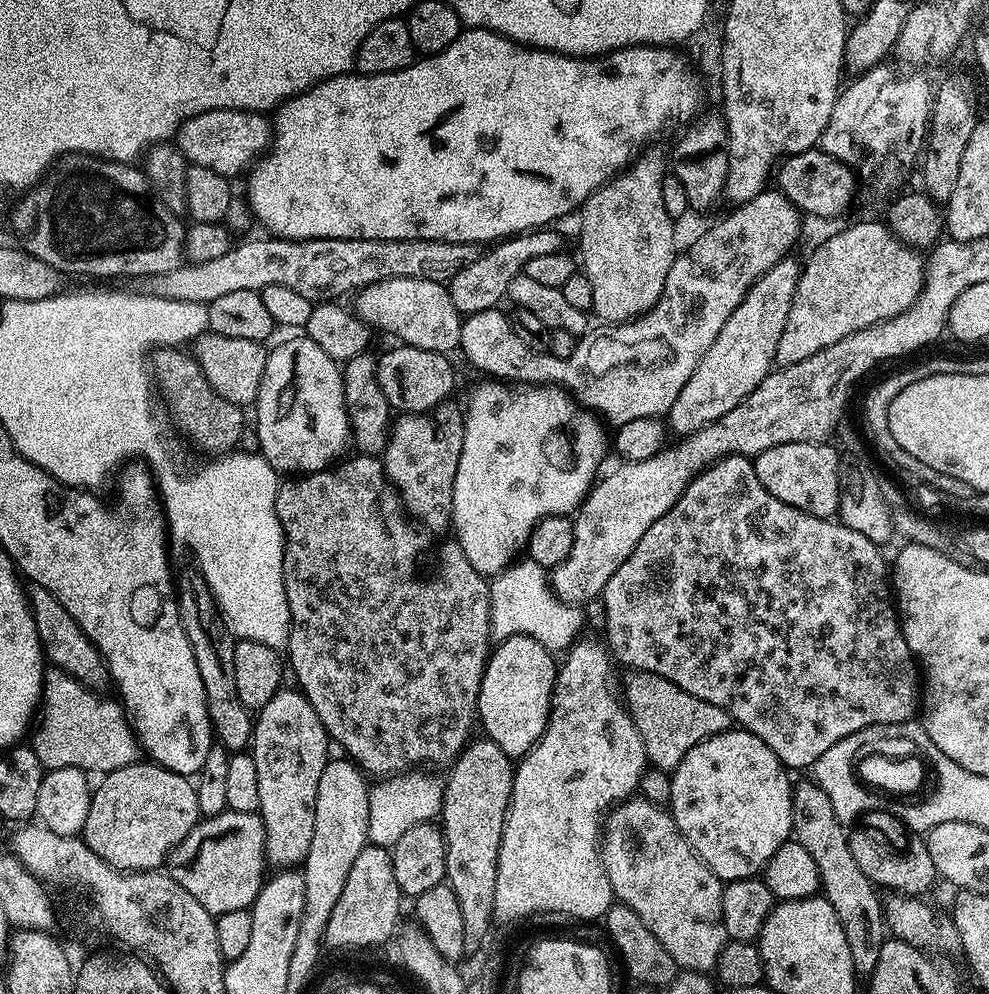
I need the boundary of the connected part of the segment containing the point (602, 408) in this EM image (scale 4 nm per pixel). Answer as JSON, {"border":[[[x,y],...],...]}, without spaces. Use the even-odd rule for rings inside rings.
{"border":[[[767,188],[755,195],[750,202],[737,204],[731,209],[725,220],[720,220],[717,224],[712,224],[688,249],[681,251],[677,255],[676,260],[670,266],[670,274],[666,274],[666,286],[662,290],[662,294],[658,298],[658,302],[654,307],[645,312],[643,316],[637,316],[636,319],[628,321],[626,324],[604,324],[603,326],[593,327],[584,333],[576,341],[576,349],[574,354],[570,354],[570,358],[558,358],[551,354],[545,354],[540,348],[531,348],[526,346],[526,342],[522,342],[522,338],[518,338],[518,334],[514,334],[512,323],[508,321],[508,312],[499,308],[491,308],[490,310],[482,310],[481,312],[469,312],[463,317],[460,325],[460,346],[463,350],[465,358],[469,365],[480,372],[488,372],[489,377],[514,384],[550,384],[558,388],[565,389],[569,396],[580,405],[581,408],[587,408],[590,412],[599,414],[609,425],[619,426],[626,422],[634,422],[634,418],[657,418],[663,417],[669,410],[670,406],[674,406],[674,398],[678,398],[678,394],[682,394],[682,386],[686,386],[686,382],[690,382],[690,374],[694,374],[694,370],[698,366],[698,362],[706,354],[706,350],[710,350],[710,346],[714,346],[714,338],[718,338],[718,330],[722,330],[722,326],[726,326],[726,318],[730,318],[730,314],[738,306],[738,302],[742,302],[742,298],[747,294],[748,288],[757,277],[768,269],[772,269],[778,261],[782,260],[791,250],[792,243],[799,239],[800,226],[802,216],[799,209],[789,202],[786,197],[777,189]]]}

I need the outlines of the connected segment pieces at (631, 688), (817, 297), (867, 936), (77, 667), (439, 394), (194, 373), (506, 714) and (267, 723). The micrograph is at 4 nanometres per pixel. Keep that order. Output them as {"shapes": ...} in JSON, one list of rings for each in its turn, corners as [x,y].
{"shapes":[[[[632,670],[627,675],[624,688],[622,680],[622,699],[642,738],[642,746],[651,767],[671,774],[682,762],[682,758],[694,746],[698,746],[698,742],[719,732],[729,731],[730,717],[726,710],[722,710],[722,706],[714,706],[702,698],[694,698],[694,694],[682,690],[682,686],[658,674]]],[[[860,220],[857,224],[841,227],[838,234],[834,234],[834,238],[823,238],[820,244],[812,252],[812,257],[807,261],[803,261],[800,269],[800,277],[798,278],[798,286],[794,290],[794,298],[790,302],[790,314],[786,318],[786,327],[782,330],[782,338],[778,338],[778,350],[776,351],[776,364],[787,366],[789,364],[797,364],[806,358],[810,358],[814,354],[818,354],[818,350],[826,350],[826,346],[834,346],[834,342],[838,342],[842,338],[846,338],[850,334],[854,334],[858,330],[862,330],[871,324],[877,324],[883,320],[894,318],[898,314],[902,314],[909,306],[918,298],[918,294],[924,285],[924,266],[926,263],[923,255],[919,256],[917,249],[911,244],[903,244],[896,235],[894,235],[887,226],[887,223],[876,220]]],[[[811,779],[797,783],[792,789],[792,836],[806,848],[810,858],[818,865],[820,887],[825,900],[834,906],[834,914],[838,914],[838,922],[842,922],[842,931],[846,933],[846,942],[850,945],[850,959],[854,962],[857,977],[871,976],[874,966],[878,966],[878,950],[882,950],[886,939],[884,923],[884,905],[877,885],[872,883],[858,867],[858,862],[850,855],[848,832],[845,825],[834,814],[834,806],[830,806],[830,798],[826,798],[826,790],[822,790]]],[[[29,583],[26,595],[28,605],[32,608],[38,638],[44,646],[45,657],[55,667],[63,669],[68,676],[82,682],[86,687],[97,690],[107,689],[104,687],[109,687],[110,684],[108,667],[104,665],[100,651],[92,645],[90,638],[86,638],[82,626],[78,626],[78,622],[74,622],[74,618],[70,618],[70,614],[66,614],[66,606],[62,606],[62,602],[58,602],[54,598],[54,594],[50,594],[50,590],[37,584]]],[[[409,344],[395,346],[389,352],[379,353],[376,362],[378,386],[386,394],[389,404],[397,413],[430,412],[445,403],[456,388],[457,369],[448,361],[447,355],[434,350],[422,350]]],[[[174,347],[158,348],[151,353],[150,368],[154,373],[155,387],[162,400],[164,395],[163,403],[175,427],[185,437],[188,435],[202,451],[208,452],[204,454],[231,452],[237,447],[246,425],[245,409],[234,402],[226,402],[226,398],[222,398],[222,394],[218,394],[218,390],[210,386],[206,374],[202,374],[195,355],[188,353],[187,356],[184,352],[187,351]]],[[[511,636],[491,649],[482,674],[476,711],[479,727],[480,724],[484,727],[483,735],[502,746],[507,756],[525,756],[546,730],[558,671],[558,660],[552,656],[555,655],[532,636]]],[[[281,687],[279,692],[255,713],[252,726],[250,755],[258,770],[259,816],[265,826],[265,858],[276,870],[292,870],[303,865],[310,850],[310,838],[314,838],[314,806],[318,798],[318,781],[322,779],[322,770],[328,765],[330,737],[314,706],[295,687]]]]}

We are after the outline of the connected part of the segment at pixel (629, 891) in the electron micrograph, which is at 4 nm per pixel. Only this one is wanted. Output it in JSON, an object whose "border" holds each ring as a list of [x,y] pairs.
{"border":[[[636,798],[629,799],[626,807],[628,809],[625,812],[620,809],[623,807],[613,807],[602,820],[600,857],[610,878],[613,897],[619,903],[630,906],[630,910],[634,910],[634,914],[638,914],[638,918],[646,922],[654,938],[658,938],[658,942],[666,946],[670,958],[674,958],[677,969],[711,973],[716,967],[720,951],[729,941],[726,926],[722,922],[722,882],[697,858],[696,851],[689,846],[671,815],[663,807]]]}

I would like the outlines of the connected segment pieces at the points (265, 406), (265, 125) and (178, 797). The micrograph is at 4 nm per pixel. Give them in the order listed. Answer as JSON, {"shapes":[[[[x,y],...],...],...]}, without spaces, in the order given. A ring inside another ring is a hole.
{"shapes":[[[[301,334],[297,340],[287,340],[282,346],[268,353],[266,370],[262,374],[262,386],[256,395],[254,405],[257,430],[260,443],[259,455],[280,474],[307,474],[322,472],[333,463],[332,460],[344,447],[350,444],[350,425],[348,422],[348,404],[344,401],[344,377],[337,361],[322,350],[307,335]]],[[[210,110],[184,121],[176,130],[174,143],[189,164],[206,166],[214,174],[235,178],[243,177],[267,153],[273,131],[267,115],[246,110]]],[[[137,762],[107,773],[100,785],[91,793],[89,814],[82,831],[82,839],[102,862],[114,866],[119,872],[150,872],[167,861],[173,848],[187,838],[193,827],[202,820],[198,806],[196,785],[187,776],[166,770],[161,764]]]]}

